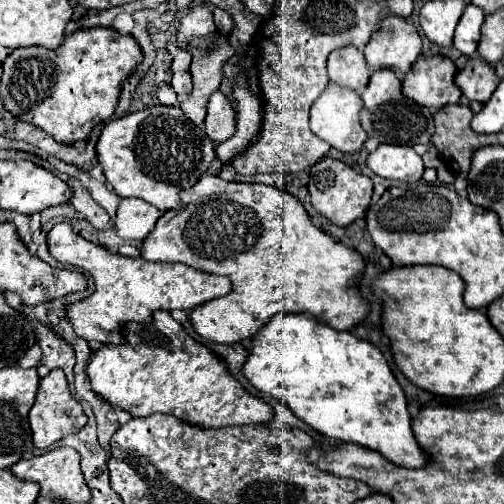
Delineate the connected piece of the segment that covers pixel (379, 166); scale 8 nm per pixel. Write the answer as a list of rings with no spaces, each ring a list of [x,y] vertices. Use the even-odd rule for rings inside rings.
[[[380,144],[374,152],[370,152],[368,168],[382,178],[398,182],[418,182],[424,172],[422,158],[414,152],[414,148],[396,144]]]

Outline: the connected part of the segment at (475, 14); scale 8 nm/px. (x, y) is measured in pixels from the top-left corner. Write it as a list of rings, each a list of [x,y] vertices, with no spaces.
[[[468,4],[454,32],[454,48],[460,50],[464,56],[472,56],[476,52],[482,22],[484,22],[484,12],[478,6]]]

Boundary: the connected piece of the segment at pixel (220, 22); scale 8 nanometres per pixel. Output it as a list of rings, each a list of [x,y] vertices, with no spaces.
[[[214,8],[214,22],[216,22],[216,26],[218,26],[220,30],[224,30],[224,36],[228,36],[228,34],[234,30],[232,18],[230,18],[228,14],[224,14],[222,10],[218,10],[218,8]]]

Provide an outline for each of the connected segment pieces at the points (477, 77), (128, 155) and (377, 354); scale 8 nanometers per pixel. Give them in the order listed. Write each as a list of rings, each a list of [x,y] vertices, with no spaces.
[[[478,56],[470,58],[464,68],[456,74],[456,84],[462,90],[462,94],[468,100],[478,100],[484,102],[492,96],[496,90],[500,78],[496,76],[496,70],[492,64],[486,64]]]
[[[162,104],[132,112],[128,116],[122,116],[120,120],[108,122],[98,138],[96,154],[98,154],[98,162],[104,168],[104,176],[108,184],[114,188],[118,196],[142,198],[162,212],[170,208],[178,208],[180,204],[178,192],[194,186],[216,156],[214,142],[208,138],[208,134],[202,128],[194,126],[178,106],[162,106]]]
[[[284,312],[272,316],[272,320],[268,320],[268,324],[264,324],[264,328],[260,328],[260,332],[252,338],[252,348],[248,350],[242,374],[256,390],[264,392],[264,396],[284,400],[300,420],[336,442],[354,442],[376,450],[386,460],[402,468],[420,468],[428,460],[426,452],[418,446],[412,434],[404,392],[386,358],[372,342],[360,340],[350,332],[338,332],[308,314]]]

